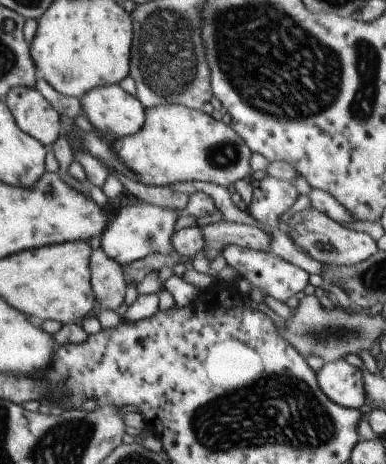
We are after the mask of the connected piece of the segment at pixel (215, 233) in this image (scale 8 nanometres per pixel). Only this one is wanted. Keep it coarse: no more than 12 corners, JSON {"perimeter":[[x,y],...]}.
{"perimeter":[[206,224],[205,246],[192,257],[198,273],[225,245],[270,252],[270,235],[256,225]]}

